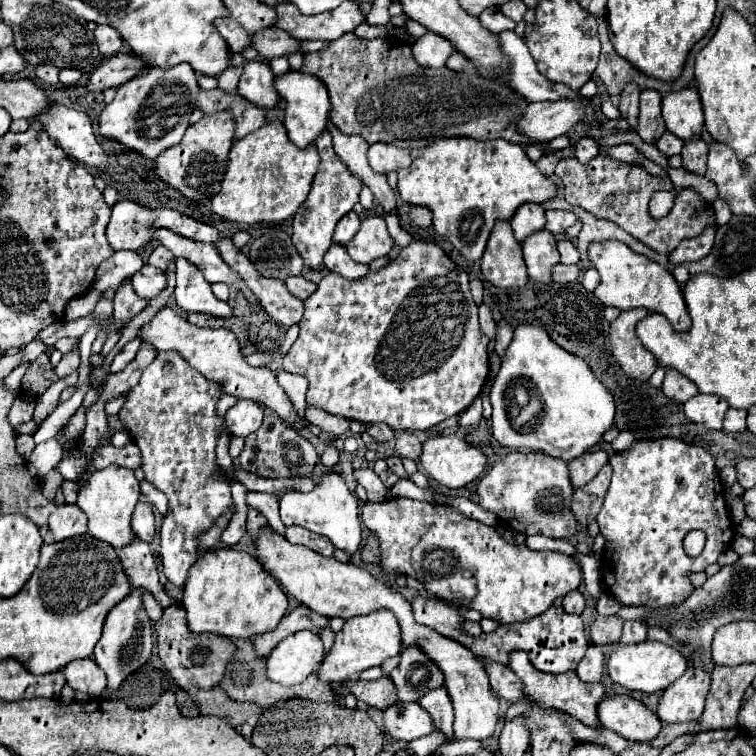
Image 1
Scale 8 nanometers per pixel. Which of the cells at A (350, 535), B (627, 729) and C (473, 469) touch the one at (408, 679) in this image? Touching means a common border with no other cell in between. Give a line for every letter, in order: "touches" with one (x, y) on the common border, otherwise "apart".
A: apart
B: apart
C: apart

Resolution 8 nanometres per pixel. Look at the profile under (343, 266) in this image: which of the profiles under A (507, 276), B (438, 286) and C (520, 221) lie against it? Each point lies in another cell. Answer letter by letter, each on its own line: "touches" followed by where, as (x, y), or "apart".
A: apart
B: touches (347, 277)
C: apart

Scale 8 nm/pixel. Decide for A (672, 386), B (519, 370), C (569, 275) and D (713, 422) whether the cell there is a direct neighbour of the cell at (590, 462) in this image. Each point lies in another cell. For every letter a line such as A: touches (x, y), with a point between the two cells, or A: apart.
A: apart
B: touches (578, 455)
C: apart
D: apart

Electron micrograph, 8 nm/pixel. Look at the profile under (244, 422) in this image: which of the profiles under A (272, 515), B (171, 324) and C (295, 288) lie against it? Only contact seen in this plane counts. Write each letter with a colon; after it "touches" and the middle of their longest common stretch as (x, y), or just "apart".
A: apart
B: touches (249, 399)
C: apart

